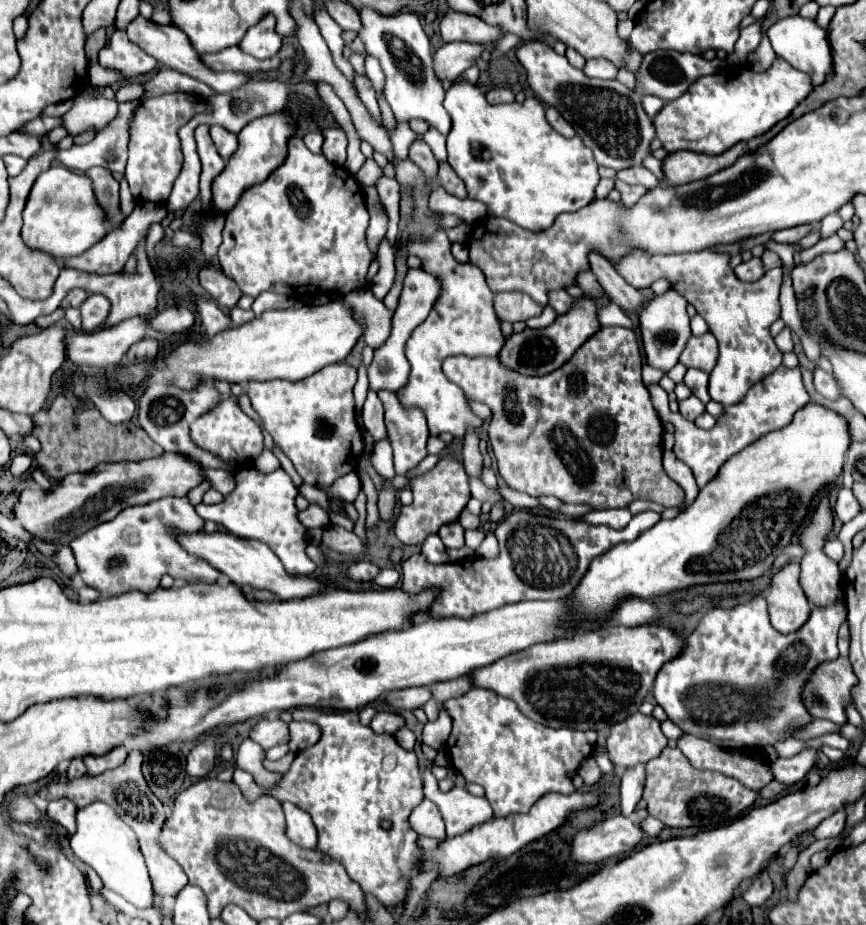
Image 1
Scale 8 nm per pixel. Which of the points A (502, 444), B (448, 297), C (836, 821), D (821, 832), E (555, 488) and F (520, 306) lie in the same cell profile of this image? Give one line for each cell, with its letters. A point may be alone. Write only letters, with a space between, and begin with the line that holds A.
A E
B
C D
F

